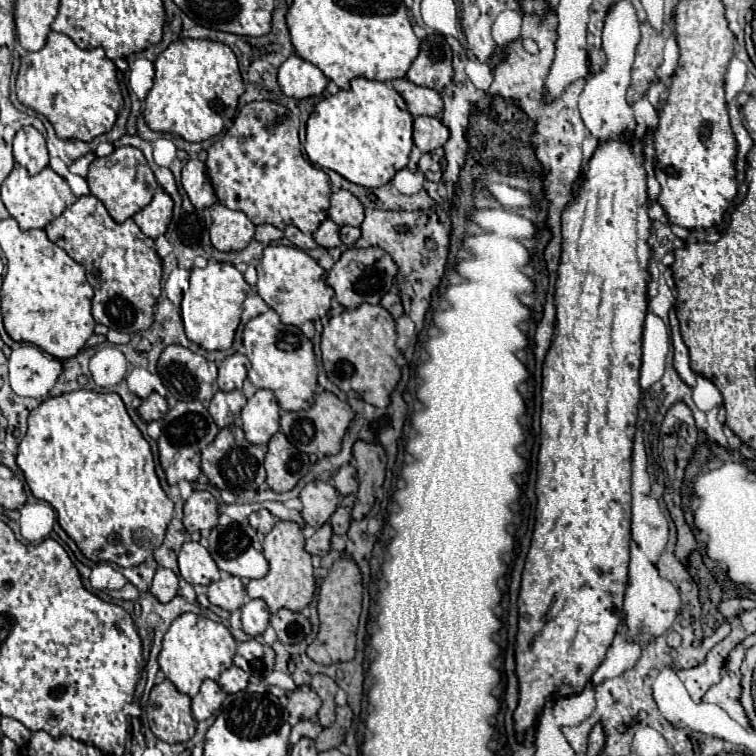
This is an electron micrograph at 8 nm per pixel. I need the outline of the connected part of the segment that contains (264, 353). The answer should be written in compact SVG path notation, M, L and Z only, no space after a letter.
M257 293L245 299L241 321L247 323L251 319L243 329L243 345L247 349L245 355L251 361L249 379L253 381L255 387L273 391L281 409L285 411L309 409L313 405L313 395L317 389L317 361L313 345L305 335L301 335L297 327L283 327L279 315L273 309L269 311L267 309L269 309L267 303Z

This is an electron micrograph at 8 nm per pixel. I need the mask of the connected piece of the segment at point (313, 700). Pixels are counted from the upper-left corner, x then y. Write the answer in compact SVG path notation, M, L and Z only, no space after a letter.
M297 687L293 693L289 693L289 703L287 703L287 711L293 717L299 719L311 719L317 715L321 707L321 699L317 697L317 693L309 687Z

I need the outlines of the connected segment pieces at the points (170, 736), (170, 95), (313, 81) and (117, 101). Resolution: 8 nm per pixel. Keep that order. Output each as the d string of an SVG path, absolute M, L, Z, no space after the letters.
M169 679L151 689L147 717L151 731L165 743L189 741L195 735L195 719L191 717L191 697L179 693Z
M179 39L155 61L155 83L145 99L143 117L153 131L171 131L185 141L199 143L223 131L223 123L235 115L243 91L231 47L209 39Z
M291 55L281 67L279 67L279 85L287 97L293 99L305 99L321 95L327 87L327 77L311 65L309 61L301 59L299 55Z
M55 31L49 33L47 45L41 51L21 57L17 99L35 113L45 115L57 137L79 141L91 141L111 131L123 105L117 69L113 61L105 57L105 51L101 47L91 51L79 49L71 37Z

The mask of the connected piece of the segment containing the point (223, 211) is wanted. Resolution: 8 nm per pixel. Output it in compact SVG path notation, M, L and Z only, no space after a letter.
M215 203L211 207L211 219L211 243L219 251L241 251L253 239L255 225L241 211Z

